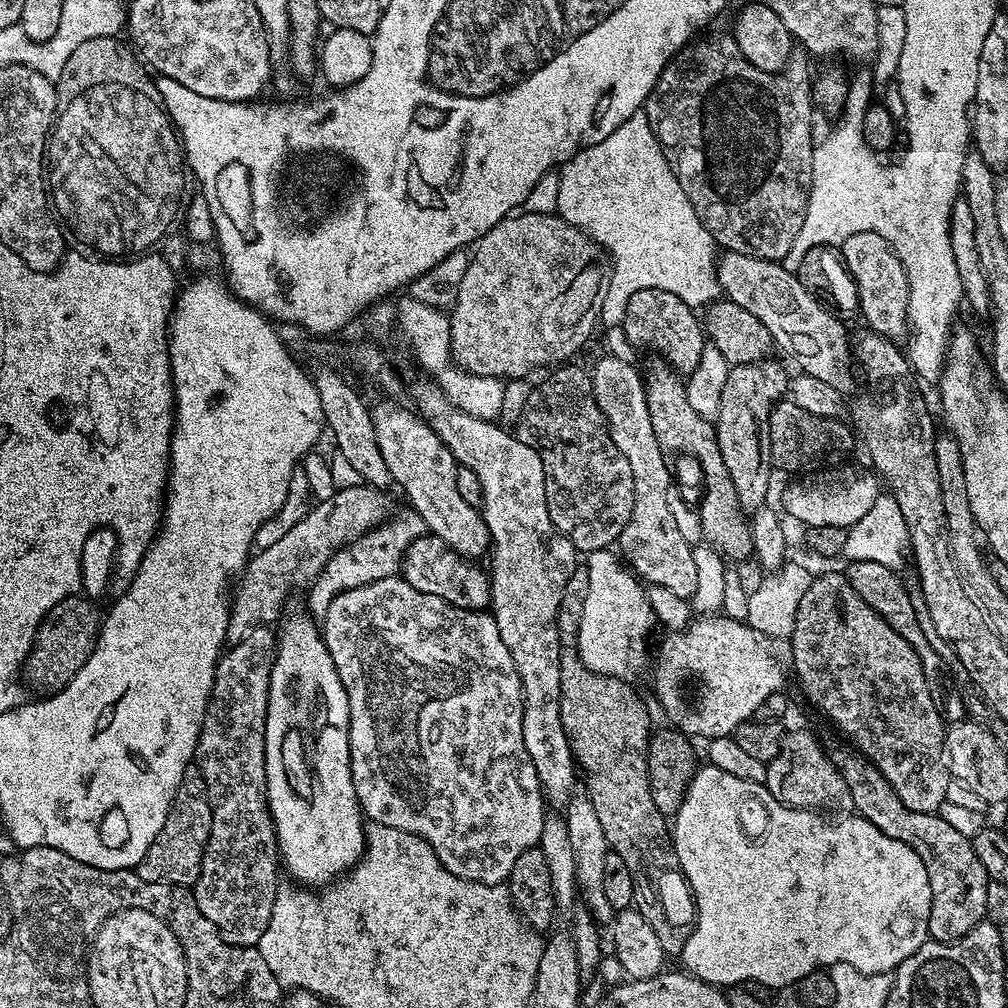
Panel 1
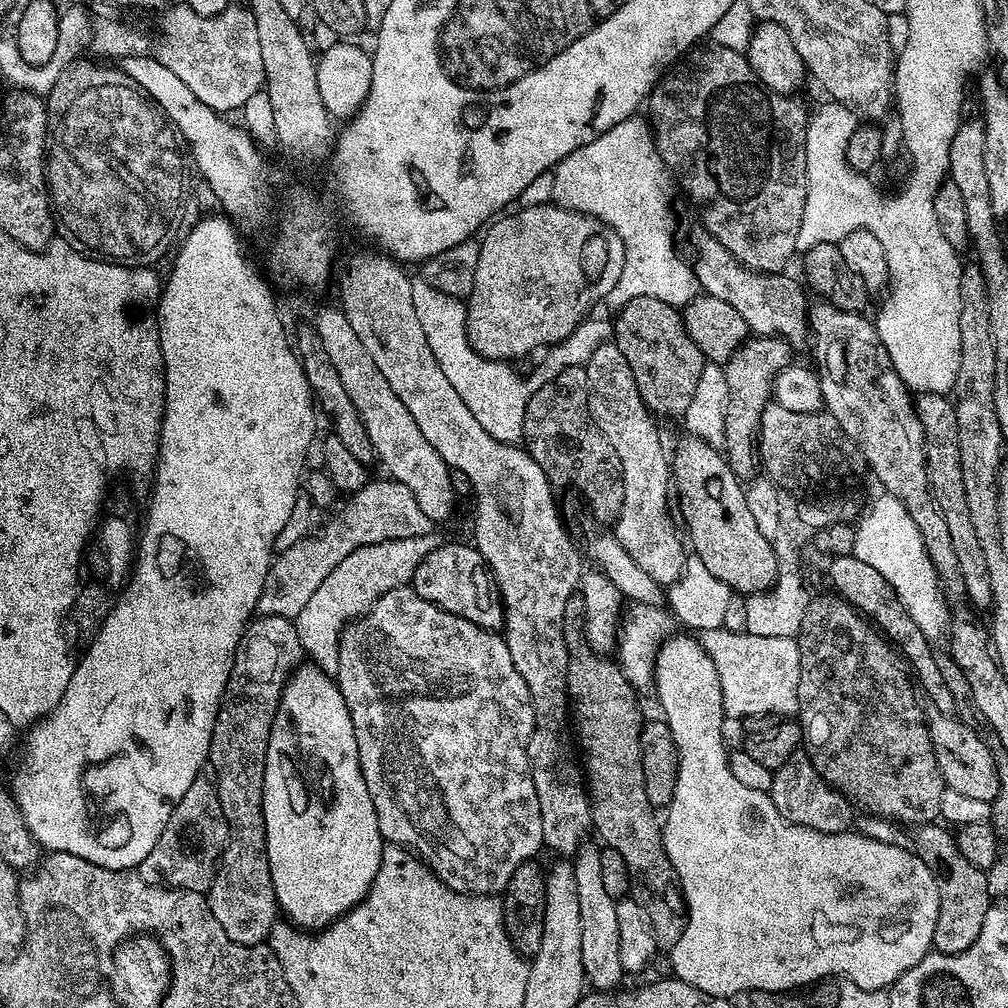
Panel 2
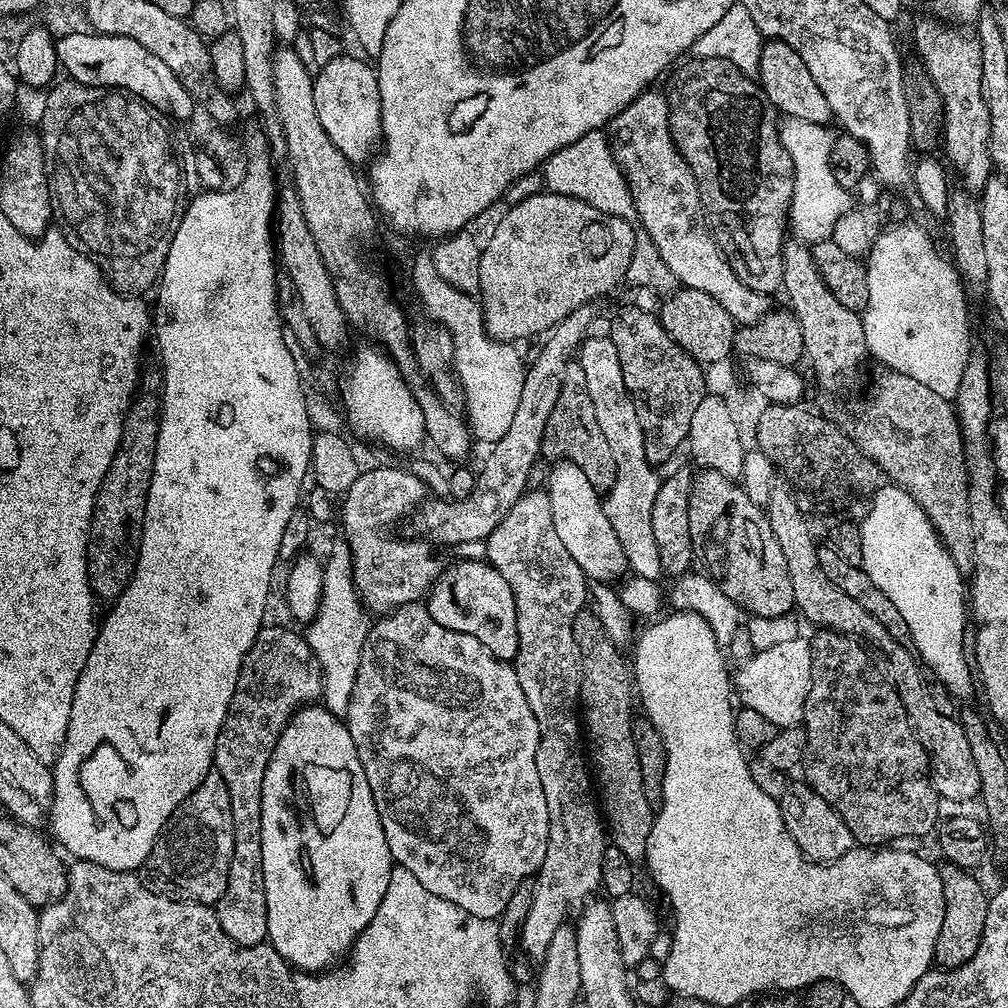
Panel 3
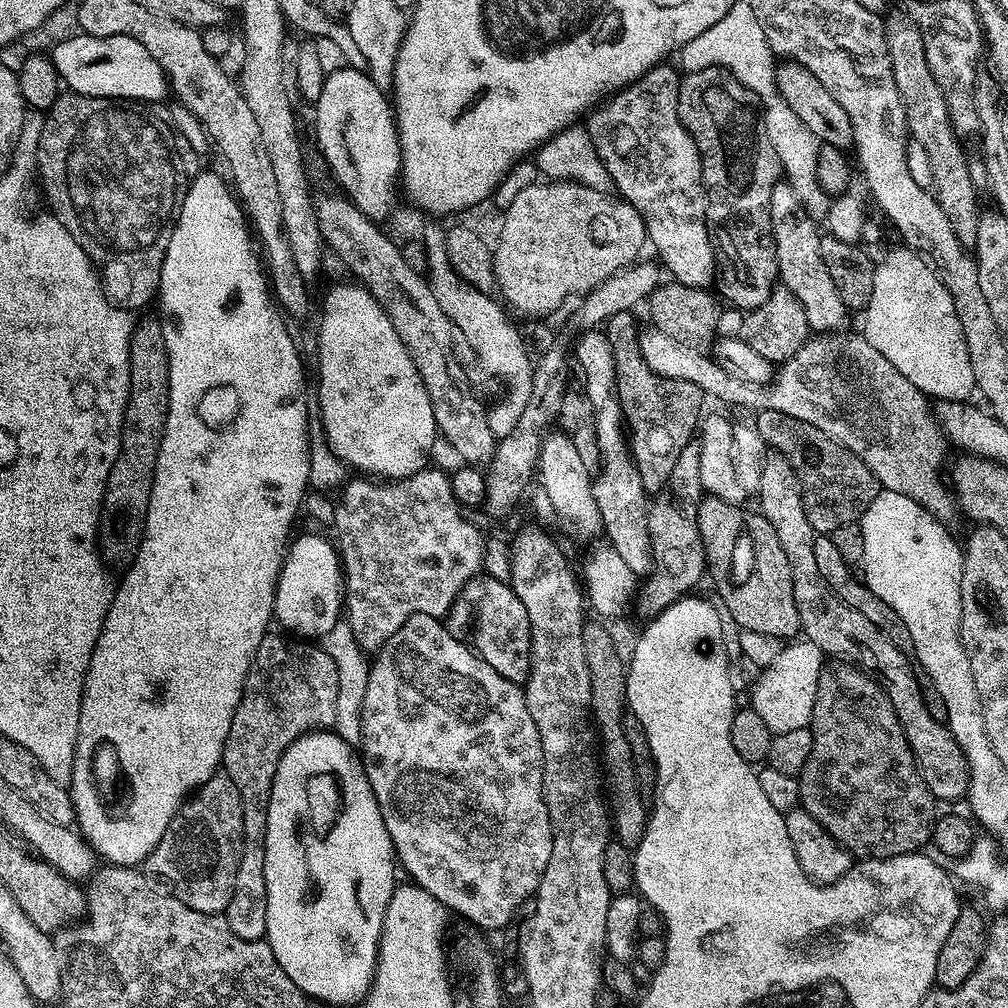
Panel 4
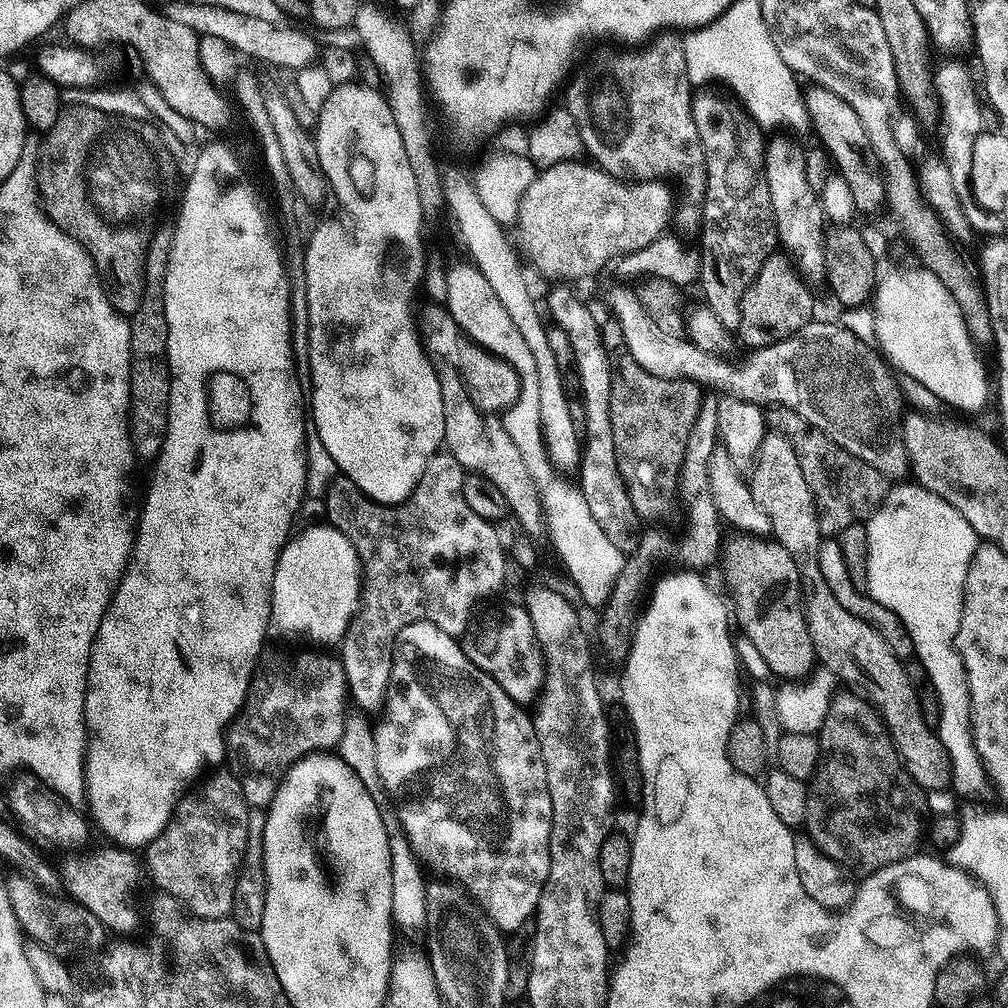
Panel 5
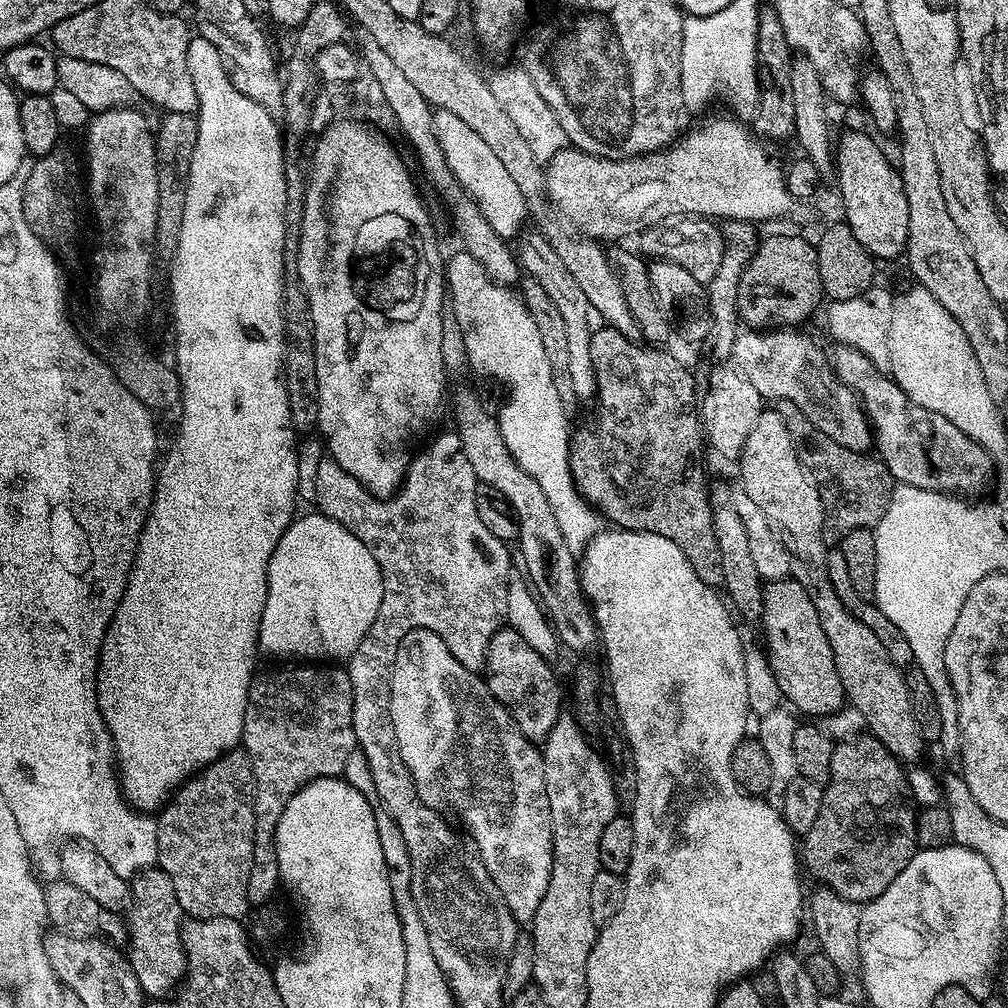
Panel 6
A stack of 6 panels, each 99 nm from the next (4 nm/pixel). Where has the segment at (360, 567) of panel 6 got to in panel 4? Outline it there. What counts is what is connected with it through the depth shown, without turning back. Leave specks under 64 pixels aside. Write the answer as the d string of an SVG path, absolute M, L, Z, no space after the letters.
M298 536L289 543L284 565L280 567L280 576L276 580L274 620L277 625L280 623L285 628L281 628L285 633L300 638L322 638L335 624L341 623L346 577L337 545L329 537L328 541L324 536Z

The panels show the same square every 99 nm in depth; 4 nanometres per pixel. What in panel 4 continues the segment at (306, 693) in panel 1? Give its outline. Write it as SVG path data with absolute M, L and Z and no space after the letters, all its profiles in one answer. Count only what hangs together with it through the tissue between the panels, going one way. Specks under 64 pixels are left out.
M332 730L300 736L278 762L266 818L268 926L272 944L289 976L313 992L314 1000L320 1004L359 1005L368 995L376 977L386 906L398 886L398 861L386 822L382 822L378 798L374 798L361 757L352 756L352 752L353 745Z

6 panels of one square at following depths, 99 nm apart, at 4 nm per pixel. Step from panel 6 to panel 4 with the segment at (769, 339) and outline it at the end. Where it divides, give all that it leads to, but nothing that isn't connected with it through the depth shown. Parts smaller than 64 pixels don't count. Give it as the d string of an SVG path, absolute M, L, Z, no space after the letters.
M837 330L827 334L813 335L789 360L785 360L779 365L778 371L775 373L770 385L776 391L776 398L779 400L781 411L790 414L794 418L802 418L802 422L810 422L814 426L818 426L818 430L822 430L829 438L837 440L843 448L848 448L858 458L862 458L862 462L866 462L866 466L876 475L876 480L883 491L893 492L894 494L906 494L906 498L914 498L914 502L918 502L928 512L940 519L947 519L952 512L952 508L954 512L954 497L945 486L945 483L943 486L939 476L936 474L936 471L939 470L944 462L946 437L936 425L936 420L932 416L929 397L920 392L918 386L914 386L914 382L910 382L910 378L906 378L906 374L898 374L898 370L894 370L894 366L890 366L890 362L886 362L886 358L882 358L882 354L878 354L878 350L874 350L874 346L870 346L870 342L865 336L857 333L855 336L854 333L848 331Z

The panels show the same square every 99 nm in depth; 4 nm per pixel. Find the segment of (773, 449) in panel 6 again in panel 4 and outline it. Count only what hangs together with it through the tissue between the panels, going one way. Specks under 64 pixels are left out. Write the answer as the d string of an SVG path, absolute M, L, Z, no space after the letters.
M769 451L768 456L764 459L758 499L760 499L760 505L758 505L760 515L766 518L766 522L770 522L770 526L774 526L774 534L778 534L778 542L782 542L782 550L786 550L786 562L790 562L790 574L794 578L794 602L798 606L798 618L803 635L810 642L814 642L814 646L818 646L818 650L822 650L825 657L832 659L833 656L836 659L833 661L855 666L880 683L880 687L890 698L890 706L894 706L894 714L906 734L906 742L914 754L916 766L919 768L926 786L932 791L932 795L936 797L937 801L956 800L959 796L960 799L967 797L968 777L970 775L968 759L964 751L958 746L958 742L952 737L952 731L948 729L947 723L940 721L939 724L932 717L932 712L928 709L923 694L920 693L920 684L916 681L917 669L914 667L913 661L902 650L898 650L898 646L894 646L894 642L886 639L878 630L878 626L874 626L874 622L870 622L870 618L862 618L862 614L858 614L858 610L843 604L839 596L832 591L832 587L826 582L826 578L822 578L821 572L818 571L818 565L814 559L814 542L818 533L812 529L806 518L804 495L800 489L798 474L792 463L781 452Z

